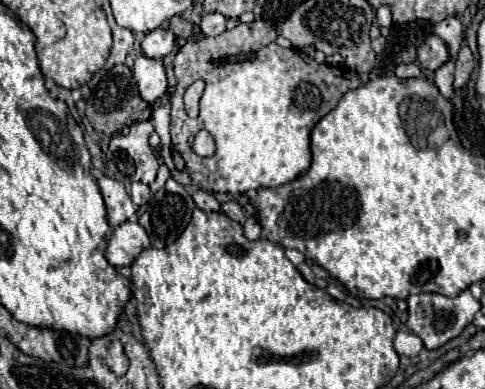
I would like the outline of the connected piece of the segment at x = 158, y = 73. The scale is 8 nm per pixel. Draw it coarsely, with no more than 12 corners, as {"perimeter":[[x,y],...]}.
{"perimeter":[[137,54],[133,78],[153,104],[167,88],[163,62]]}

